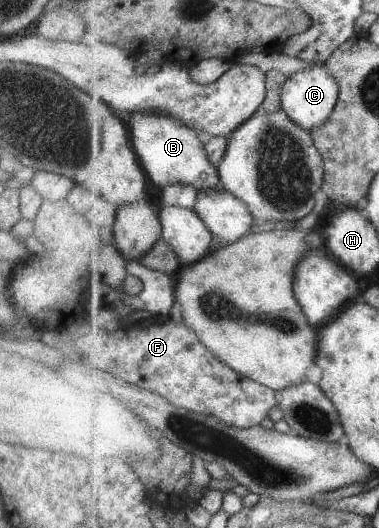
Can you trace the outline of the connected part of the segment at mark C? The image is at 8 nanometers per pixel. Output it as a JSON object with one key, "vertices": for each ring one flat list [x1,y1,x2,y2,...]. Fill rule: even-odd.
{"vertices":[[325,64,311,65,311,67,293,73,285,81,282,87,282,108,289,113,289,117,297,125,311,131,311,129,323,125,333,115,340,93,339,81,335,79,335,75,331,75,327,71]]}

